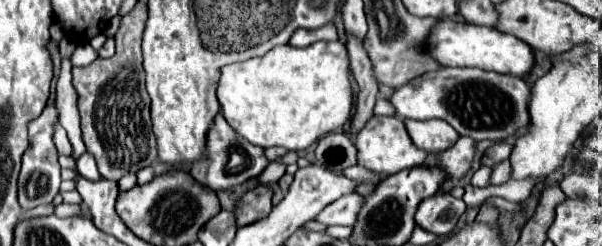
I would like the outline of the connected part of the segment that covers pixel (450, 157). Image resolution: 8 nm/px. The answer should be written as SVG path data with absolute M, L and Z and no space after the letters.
M459 137L459 141L437 155L437 167L441 167L447 177L463 177L473 161L473 151L475 151L475 141L469 137Z

